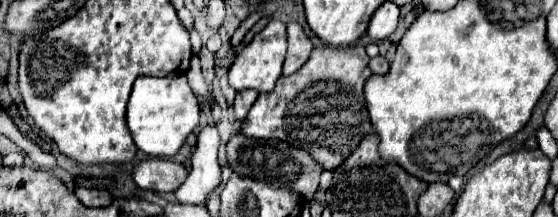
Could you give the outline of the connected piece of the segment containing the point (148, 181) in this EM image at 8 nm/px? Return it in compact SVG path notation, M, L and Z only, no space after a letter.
M142 160L132 170L132 180L142 190L176 192L186 180L188 170L170 160Z

